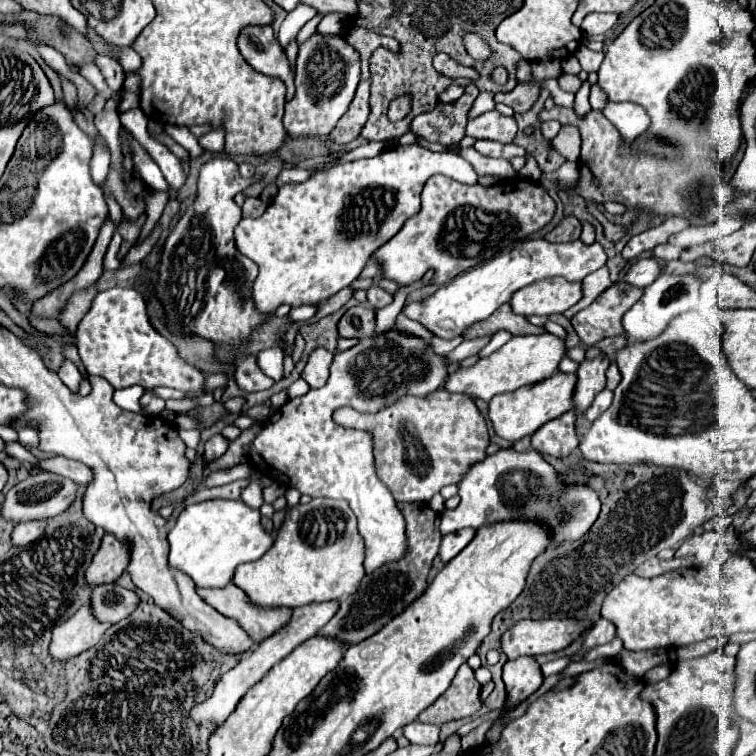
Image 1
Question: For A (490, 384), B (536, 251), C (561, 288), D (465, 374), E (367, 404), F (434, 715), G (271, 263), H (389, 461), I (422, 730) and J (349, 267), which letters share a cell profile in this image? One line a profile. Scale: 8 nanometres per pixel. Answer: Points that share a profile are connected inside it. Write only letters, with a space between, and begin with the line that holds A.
A D
B
C
E
F
G J
H
I

